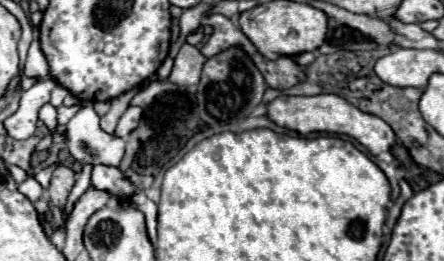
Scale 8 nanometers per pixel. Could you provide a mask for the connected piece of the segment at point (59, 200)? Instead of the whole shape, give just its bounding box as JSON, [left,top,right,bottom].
[46,166,76,210]

